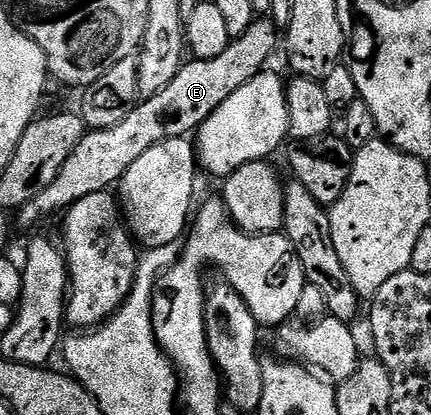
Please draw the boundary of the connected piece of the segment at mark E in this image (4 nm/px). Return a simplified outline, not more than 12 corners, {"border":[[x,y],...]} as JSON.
{"border":[[253,19],[218,57],[185,62],[118,125],[89,130],[21,225],[115,188],[146,149],[199,131],[269,66]]}

